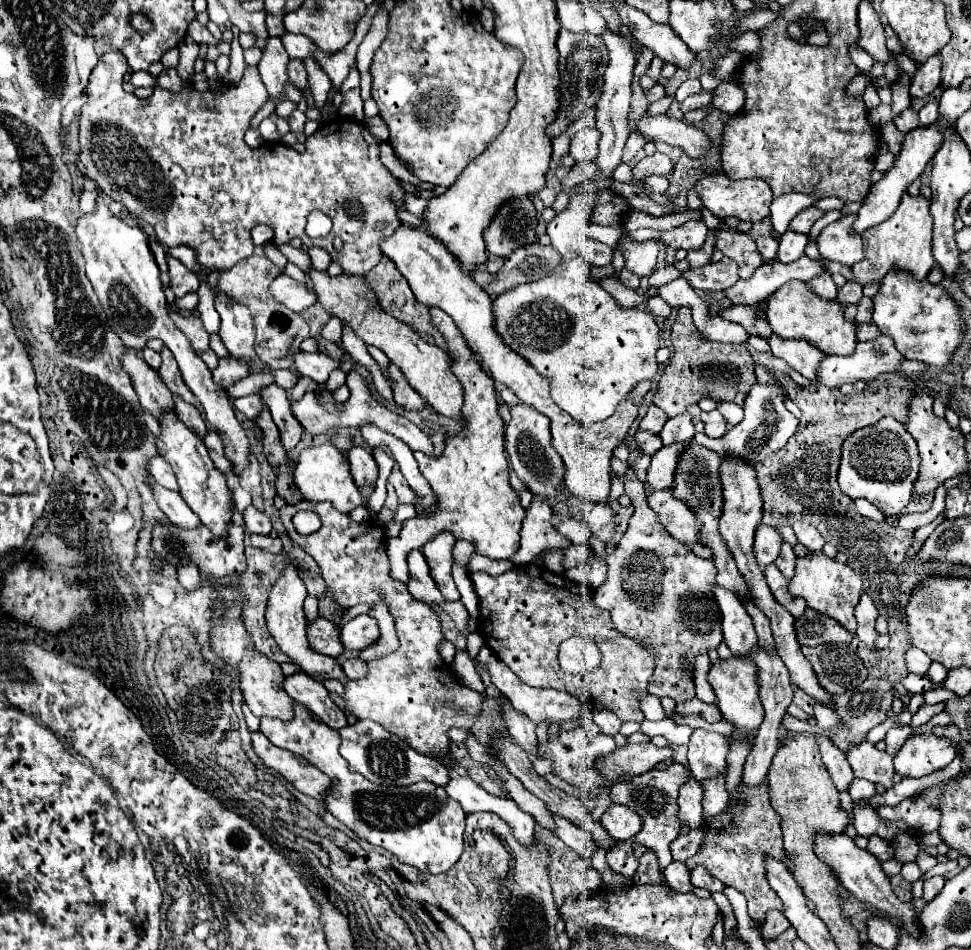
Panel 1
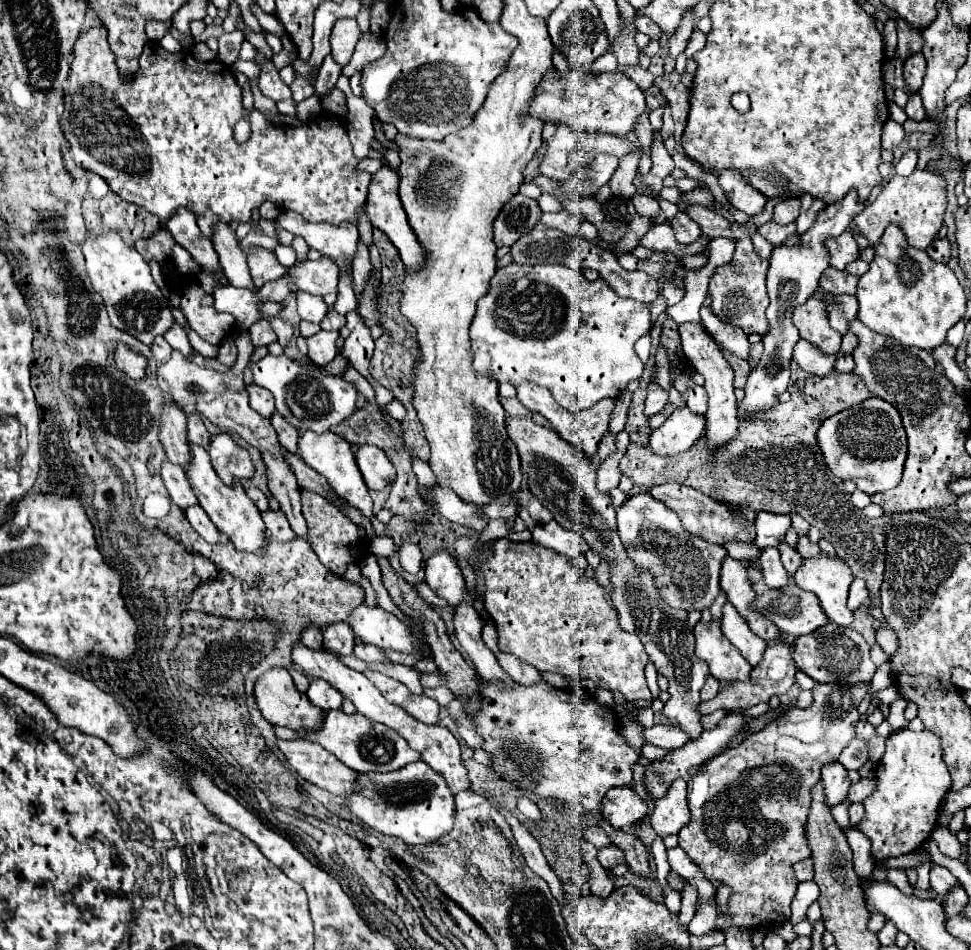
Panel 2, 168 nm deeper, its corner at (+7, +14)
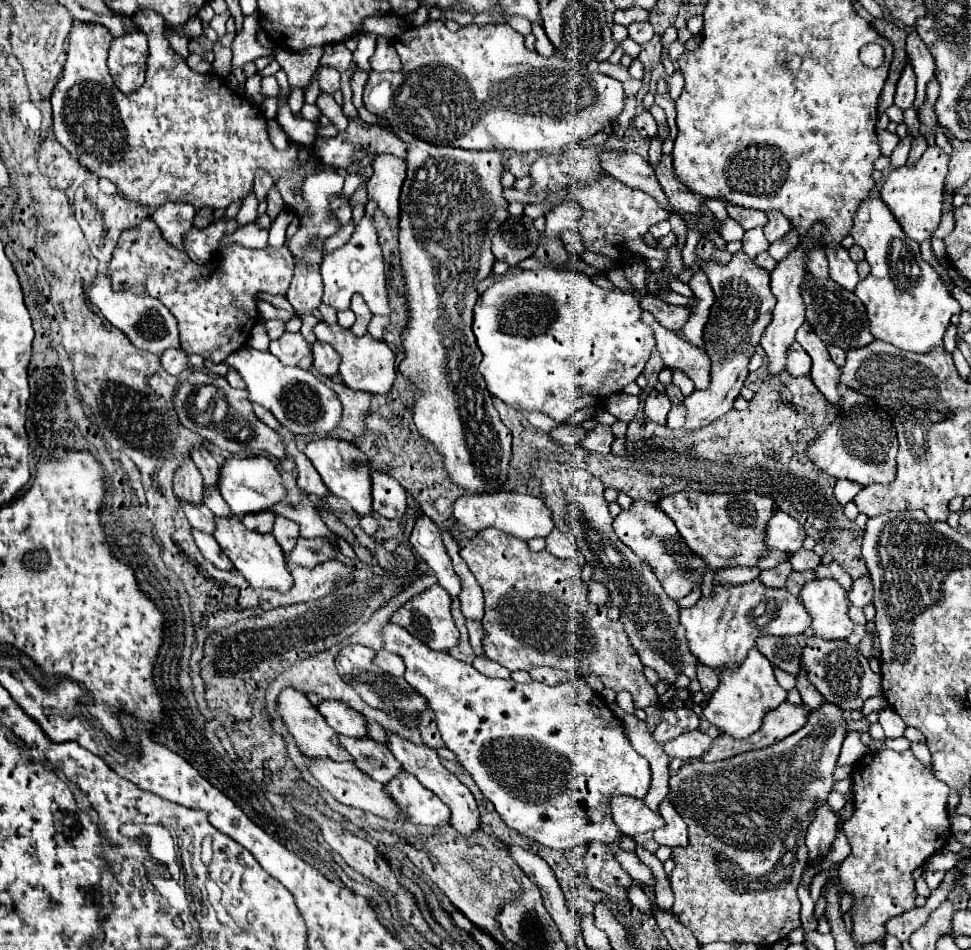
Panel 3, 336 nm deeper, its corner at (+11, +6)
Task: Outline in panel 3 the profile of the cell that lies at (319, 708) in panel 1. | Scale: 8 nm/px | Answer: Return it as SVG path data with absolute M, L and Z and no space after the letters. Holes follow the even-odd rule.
M323 700L323 702L317 704L317 710L321 712L321 716L327 720L327 724L335 732L345 734L345 736L353 736L353 738L367 736L363 714L355 712L345 702L339 702L339 700Z

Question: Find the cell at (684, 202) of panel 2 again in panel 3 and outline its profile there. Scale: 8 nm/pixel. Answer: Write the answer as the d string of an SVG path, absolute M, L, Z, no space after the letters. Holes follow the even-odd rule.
M728 217L723 223L719 231L721 236L726 242L731 242L735 240L741 240L744 236L745 231L741 226L732 218Z

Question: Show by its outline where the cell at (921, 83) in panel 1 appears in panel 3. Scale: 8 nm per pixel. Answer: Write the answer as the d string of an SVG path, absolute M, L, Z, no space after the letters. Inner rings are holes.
M907 64L897 82L895 106L899 106L901 110L907 110L913 106L913 100L915 100L915 72L913 72L913 66Z

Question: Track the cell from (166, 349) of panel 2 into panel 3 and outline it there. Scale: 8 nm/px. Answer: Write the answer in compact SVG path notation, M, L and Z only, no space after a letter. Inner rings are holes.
M165 350L161 354L161 364L171 376L179 376L187 368L187 356L183 350Z

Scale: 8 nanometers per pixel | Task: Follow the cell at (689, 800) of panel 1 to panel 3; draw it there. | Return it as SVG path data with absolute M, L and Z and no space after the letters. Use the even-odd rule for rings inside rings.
M663 800L659 806L659 816L665 818L665 826L653 832L657 844L663 846L687 846L687 826L669 800Z

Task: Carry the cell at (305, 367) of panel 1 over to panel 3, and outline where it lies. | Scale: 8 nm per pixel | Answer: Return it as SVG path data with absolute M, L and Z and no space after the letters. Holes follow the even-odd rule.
M323 342L313 344L313 368L319 370L323 376L335 376L339 370L339 356L337 352Z

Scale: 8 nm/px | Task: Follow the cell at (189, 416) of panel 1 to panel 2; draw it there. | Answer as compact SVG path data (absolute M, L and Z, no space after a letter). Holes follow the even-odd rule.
M189 414L187 416L187 426L189 426L189 442L207 448L211 442L211 434L207 432L203 420L199 414Z

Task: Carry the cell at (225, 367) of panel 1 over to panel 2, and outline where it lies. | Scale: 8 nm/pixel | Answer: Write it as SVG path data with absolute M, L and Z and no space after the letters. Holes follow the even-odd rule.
M261 318L259 322L255 322L249 328L249 334L251 334L251 340L255 346L267 346L277 340L277 334L271 330L271 324L267 322L267 318Z

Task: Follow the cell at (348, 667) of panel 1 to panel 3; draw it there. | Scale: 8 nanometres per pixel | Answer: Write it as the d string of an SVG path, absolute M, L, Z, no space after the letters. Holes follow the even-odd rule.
M377 650L375 652L375 666L379 666L383 672L387 672L393 678L401 678L405 674L403 660L397 654L391 654L387 650Z

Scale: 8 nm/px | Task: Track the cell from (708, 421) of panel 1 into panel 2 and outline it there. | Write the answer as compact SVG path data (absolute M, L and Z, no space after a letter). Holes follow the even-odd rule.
M689 382L685 402L695 414L705 414L707 412L707 392L705 392L705 388L697 386L695 382Z

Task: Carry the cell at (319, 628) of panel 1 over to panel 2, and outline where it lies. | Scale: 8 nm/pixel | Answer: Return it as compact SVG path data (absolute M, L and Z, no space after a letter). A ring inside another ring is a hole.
M345 622L329 624L325 630L321 630L321 634L323 634L323 642L325 642L327 650L331 650L335 654L353 654L357 636L353 634L349 624L345 624Z

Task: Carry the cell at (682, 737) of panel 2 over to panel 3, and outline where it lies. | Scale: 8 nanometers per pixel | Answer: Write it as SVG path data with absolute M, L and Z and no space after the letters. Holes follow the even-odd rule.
M693 730L679 738L673 738L671 742L665 742L663 750L669 758L691 760L691 758L699 758L701 754L705 754L709 750L709 746L711 746L711 738L699 730Z

